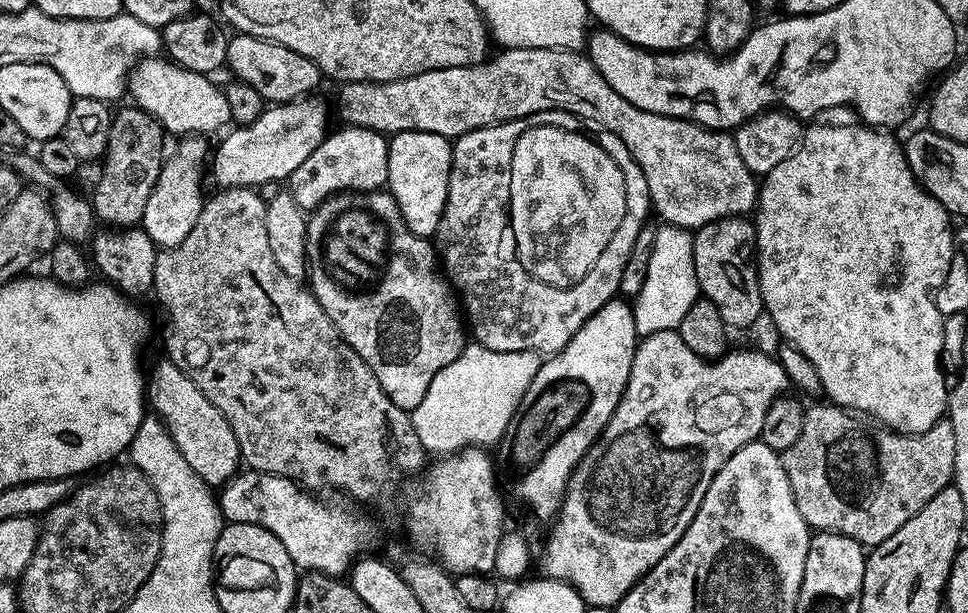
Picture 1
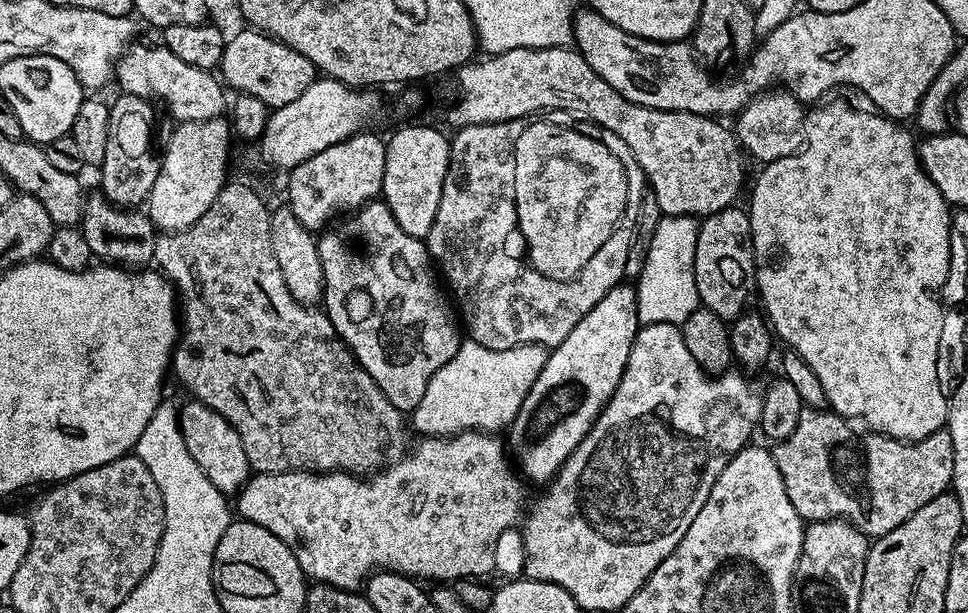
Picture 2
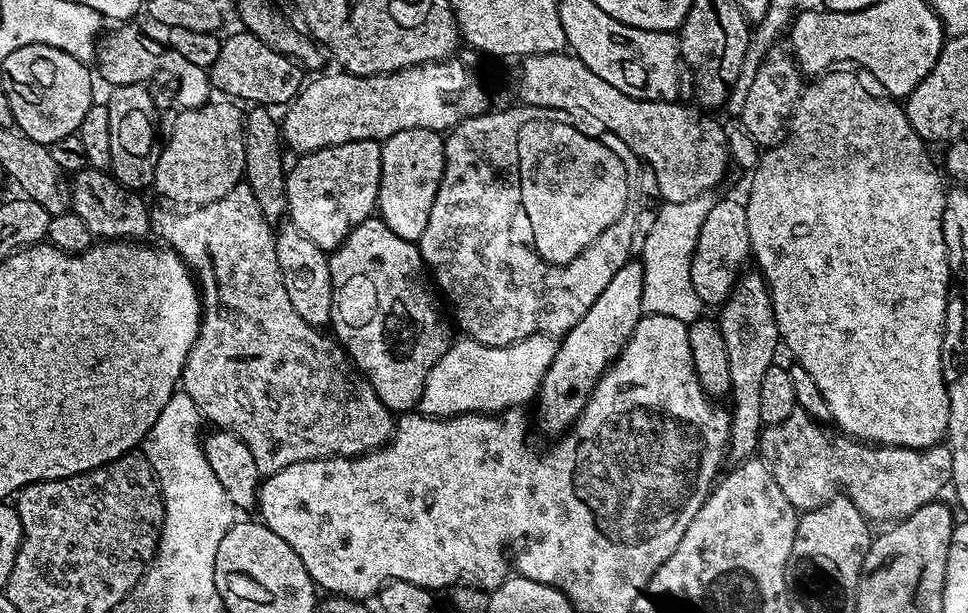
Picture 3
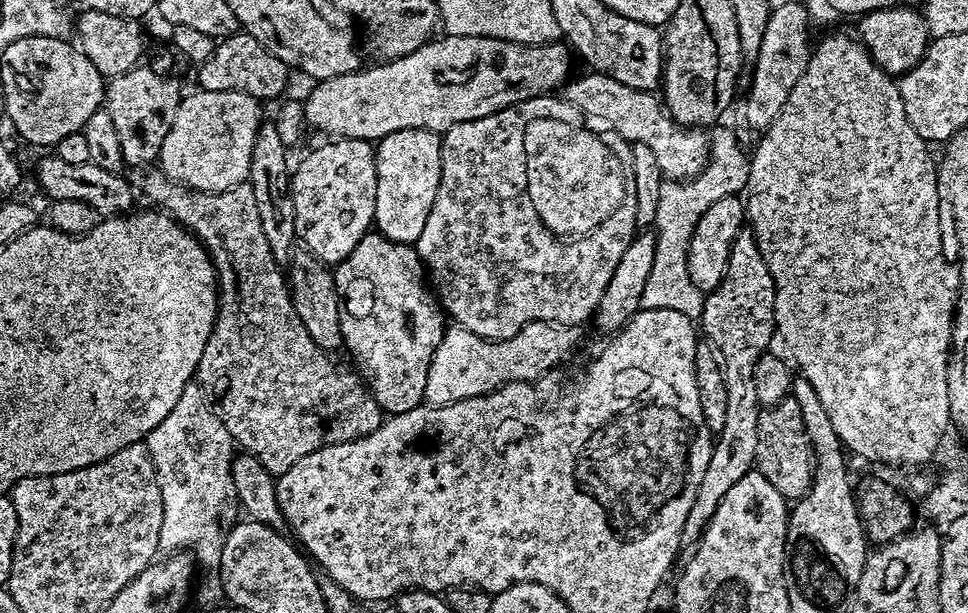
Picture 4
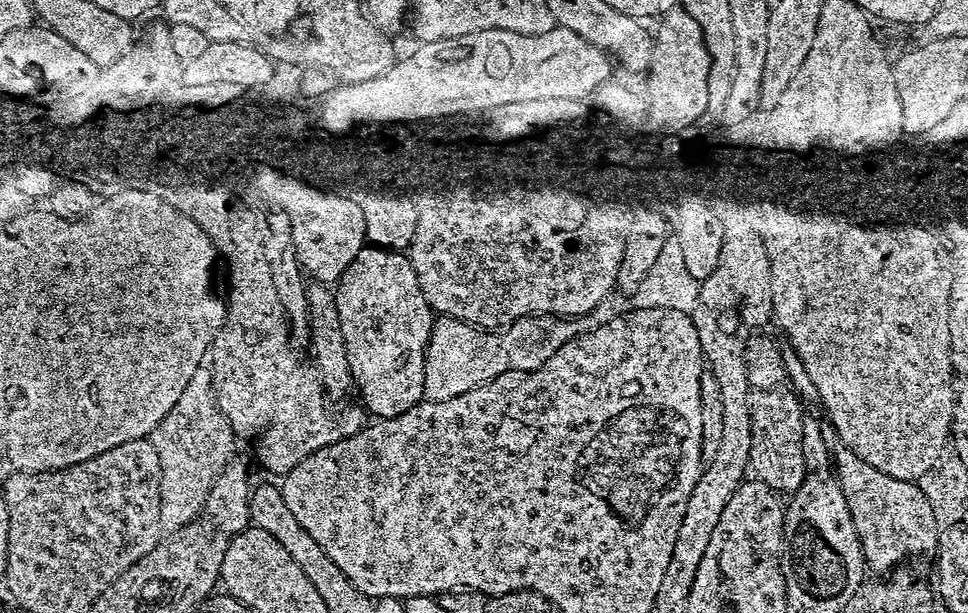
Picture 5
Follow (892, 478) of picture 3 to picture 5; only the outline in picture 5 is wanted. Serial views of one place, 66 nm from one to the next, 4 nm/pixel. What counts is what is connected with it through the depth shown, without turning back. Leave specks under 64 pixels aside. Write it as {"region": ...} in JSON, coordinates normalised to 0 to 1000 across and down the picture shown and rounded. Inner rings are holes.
{"region":[[[813,631],[781,639],[777,654],[777,719],[775,721],[776,775],[804,806],[817,806],[829,793],[831,749],[829,747],[829,688],[833,677],[829,654]]]}

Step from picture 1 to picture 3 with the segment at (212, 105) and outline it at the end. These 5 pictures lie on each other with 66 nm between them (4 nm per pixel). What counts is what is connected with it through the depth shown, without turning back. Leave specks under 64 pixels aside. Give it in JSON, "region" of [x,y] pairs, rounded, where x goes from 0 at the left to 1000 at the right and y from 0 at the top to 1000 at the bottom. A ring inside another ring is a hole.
{"region":[[[136,36],[125,38],[123,44],[121,44],[124,46],[121,49],[121,52],[116,52],[113,55],[112,67],[110,67],[110,59],[105,77],[99,86],[99,95],[97,100],[97,111],[100,111],[98,111],[98,116],[101,119],[101,124],[101,116],[103,116],[104,127],[107,129],[110,135],[112,135],[112,140],[125,144],[131,137],[152,139],[154,135],[153,129],[155,129],[161,116],[175,117],[175,121],[178,122],[180,129],[182,129],[183,140],[186,142],[186,145],[184,145],[182,150],[182,163],[184,168],[186,168],[185,175],[187,178],[207,176],[211,170],[216,168],[218,157],[215,155],[220,155],[221,145],[219,142],[219,132],[215,127],[214,116],[209,108],[200,108],[192,95],[188,95],[188,88],[180,88],[176,82],[168,82],[169,85],[165,86],[156,85],[156,82],[153,80],[152,69],[149,67],[148,55],[145,54],[138,41],[139,38]]]}

